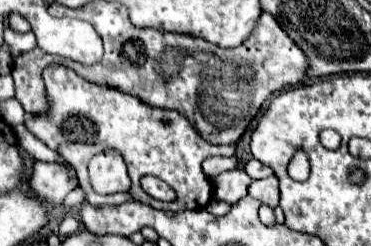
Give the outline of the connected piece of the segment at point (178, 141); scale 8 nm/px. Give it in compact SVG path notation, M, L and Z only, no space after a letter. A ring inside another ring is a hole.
M51 64L43 70L43 82L47 88L49 110L47 114L35 114L25 120L25 126L43 140L49 148L55 148L77 172L81 188L87 194L87 202L95 208L101 206L119 206L127 200L143 202L155 210L197 210L205 208L211 200L211 180L203 174L201 162L209 156L233 156L237 144L219 144L213 146L199 136L195 126L175 110L163 110L155 106L147 106L141 98L135 98L127 92L115 90L111 86L99 86L79 78L75 70L59 64ZM163 120L169 120L165 124ZM115 148L123 154L125 164L129 168L131 188L121 194L101 196L91 188L87 164L89 160L107 150ZM145 174L159 176L177 194L173 202L161 202L145 194L139 186L139 178Z

